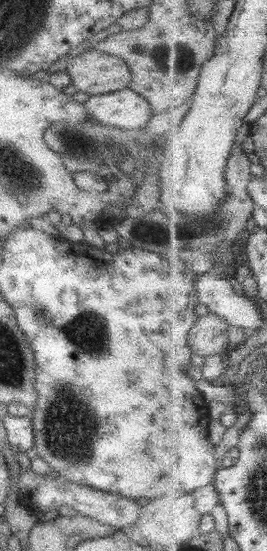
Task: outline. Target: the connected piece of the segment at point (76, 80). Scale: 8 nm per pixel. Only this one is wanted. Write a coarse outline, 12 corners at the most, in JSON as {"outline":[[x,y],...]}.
{"outline":[[87,49],[66,72],[77,91],[106,94],[131,83],[128,65]]}

